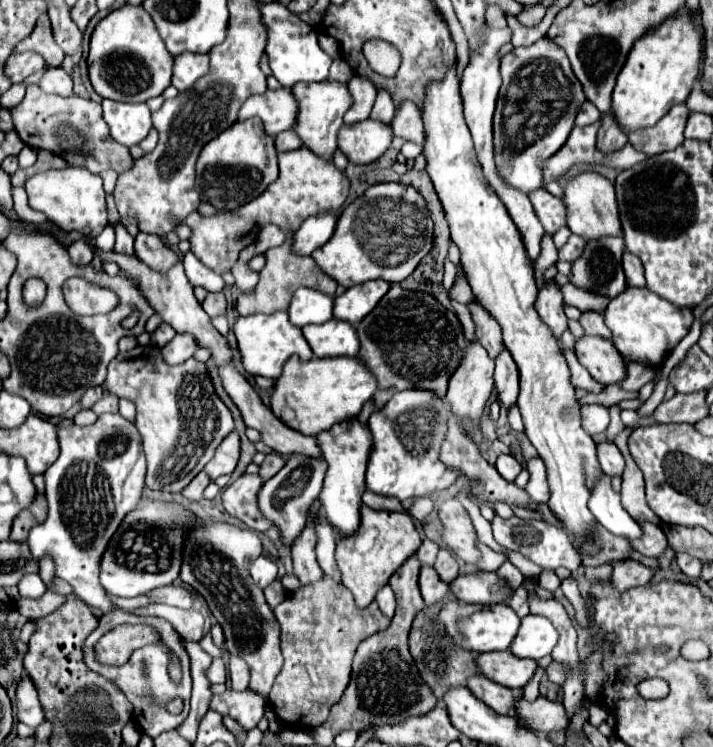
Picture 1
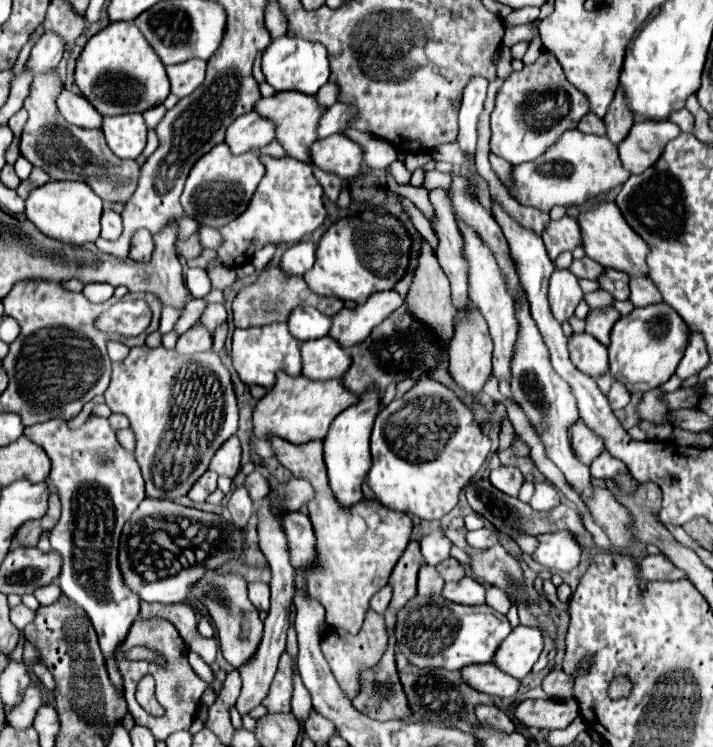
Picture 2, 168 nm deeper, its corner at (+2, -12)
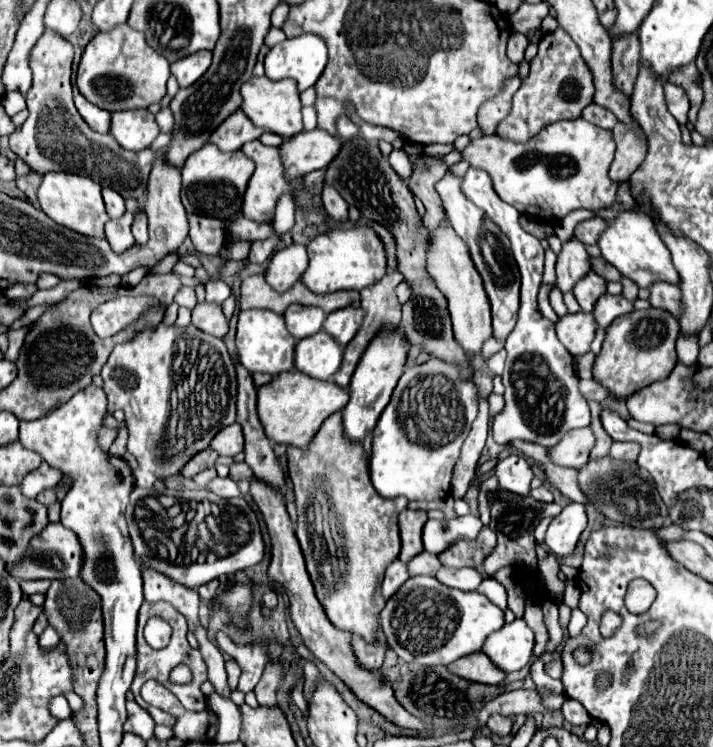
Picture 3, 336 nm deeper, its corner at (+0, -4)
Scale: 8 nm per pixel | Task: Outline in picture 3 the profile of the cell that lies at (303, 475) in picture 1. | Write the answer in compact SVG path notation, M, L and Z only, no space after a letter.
M223 632L217 634L217 642L219 642L219 648L223 652L227 652L229 656L233 656L233 660L237 660L237 664L241 666L239 692L243 692L243 694L251 692L257 686L257 682L261 680L265 666L269 664L269 648L267 648L269 644L265 640L257 640L257 642L245 644L245 646L237 646Z

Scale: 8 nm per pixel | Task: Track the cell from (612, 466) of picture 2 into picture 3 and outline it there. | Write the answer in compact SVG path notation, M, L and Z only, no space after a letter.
M613 442L609 458L635 462L637 460L637 444L633 444L633 442Z

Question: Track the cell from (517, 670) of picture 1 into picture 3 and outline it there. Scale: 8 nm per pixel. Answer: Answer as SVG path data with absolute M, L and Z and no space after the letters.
M477 652L473 656L463 656L461 660L455 660L453 664L447 666L449 672L465 678L465 680L473 680L479 684L493 684L499 686L505 680L505 672L501 672L487 654Z

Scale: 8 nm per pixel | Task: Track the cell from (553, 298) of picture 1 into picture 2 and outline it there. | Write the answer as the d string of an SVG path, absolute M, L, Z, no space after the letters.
M555 268L549 282L549 304L553 316L559 322L569 320L569 316L573 316L581 298L583 298L583 290L579 286L579 278L569 270Z

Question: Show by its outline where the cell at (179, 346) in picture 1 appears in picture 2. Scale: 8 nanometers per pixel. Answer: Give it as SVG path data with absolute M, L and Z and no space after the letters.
M197 322L193 328L189 328L185 334L179 336L175 348L179 354L193 354L193 352L211 350L211 346L213 346L211 332L201 322Z

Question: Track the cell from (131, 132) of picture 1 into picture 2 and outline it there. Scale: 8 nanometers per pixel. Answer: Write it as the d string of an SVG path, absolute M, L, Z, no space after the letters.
M141 114L105 118L101 130L117 158L137 158L147 144L147 126Z

